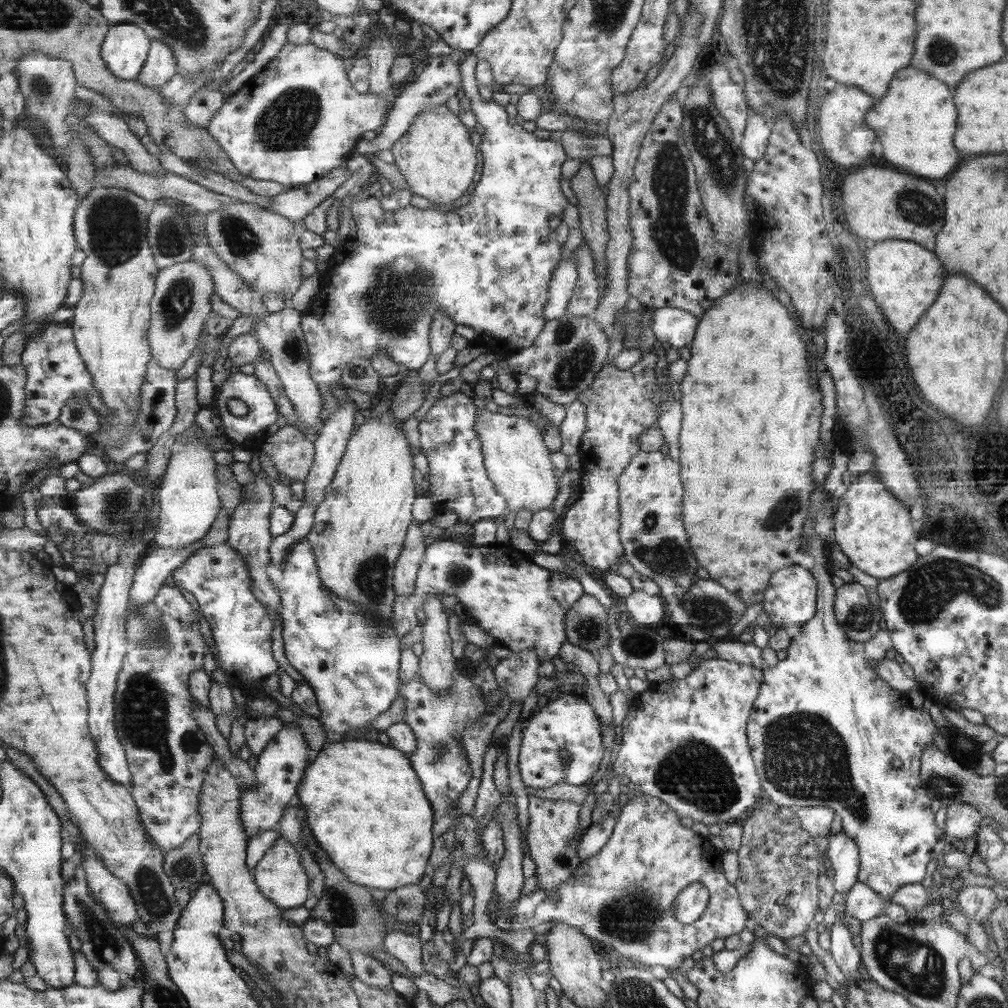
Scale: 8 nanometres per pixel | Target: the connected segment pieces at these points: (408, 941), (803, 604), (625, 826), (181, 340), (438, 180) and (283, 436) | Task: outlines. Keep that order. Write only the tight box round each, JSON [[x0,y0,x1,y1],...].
[[385,928,426,977],[762,565,816,629],[510,795,749,970],[148,258,215,371],[391,105,478,204],[260,424,316,482]]

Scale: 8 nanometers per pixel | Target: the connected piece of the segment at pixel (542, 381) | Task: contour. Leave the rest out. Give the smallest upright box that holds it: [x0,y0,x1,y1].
[507,306,607,406]

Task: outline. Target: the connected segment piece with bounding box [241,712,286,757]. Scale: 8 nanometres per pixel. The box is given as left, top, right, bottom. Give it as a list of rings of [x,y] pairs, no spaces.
[[[248,712],[241,716],[245,718],[244,734],[246,746],[250,748],[252,756],[256,757],[259,757],[267,749],[271,740],[286,727],[286,723],[276,716],[251,718]]]

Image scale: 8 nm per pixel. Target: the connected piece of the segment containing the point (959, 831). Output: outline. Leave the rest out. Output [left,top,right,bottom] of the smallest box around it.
[945,803,981,840]

